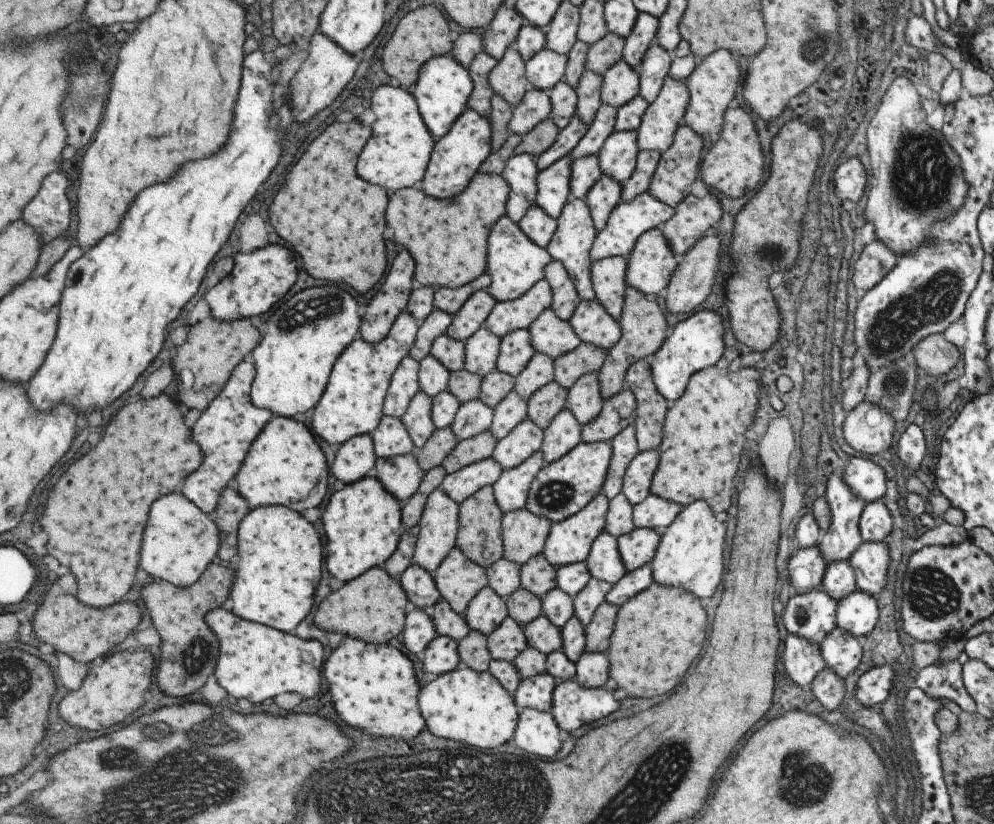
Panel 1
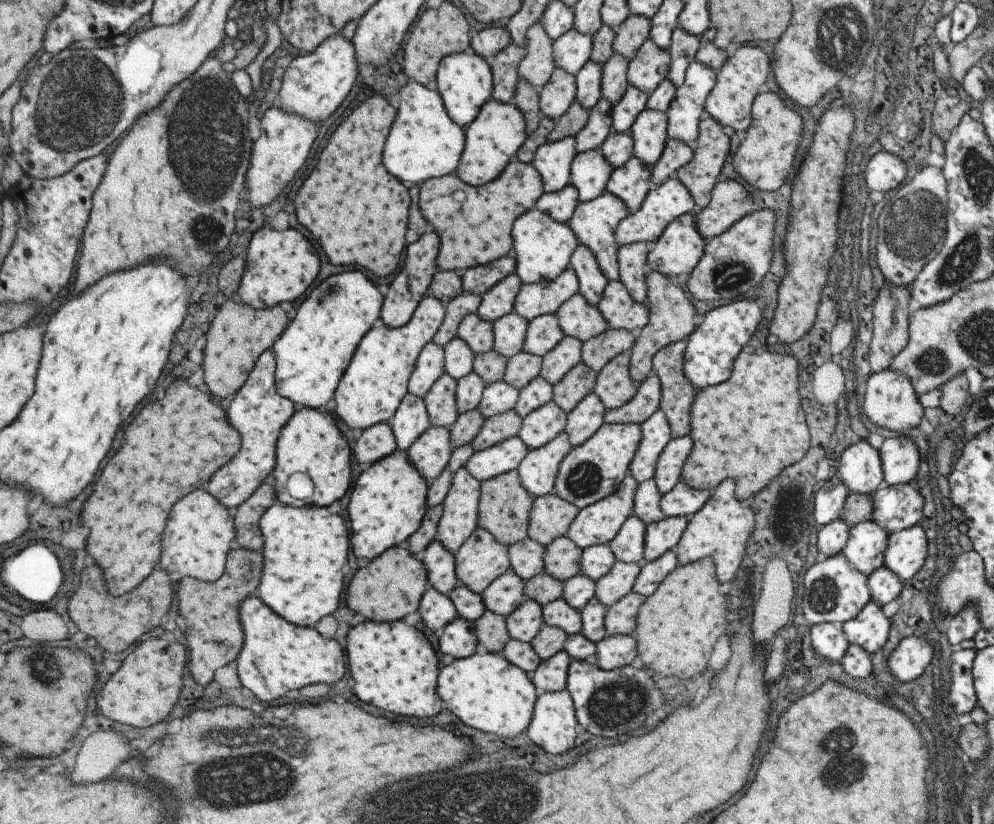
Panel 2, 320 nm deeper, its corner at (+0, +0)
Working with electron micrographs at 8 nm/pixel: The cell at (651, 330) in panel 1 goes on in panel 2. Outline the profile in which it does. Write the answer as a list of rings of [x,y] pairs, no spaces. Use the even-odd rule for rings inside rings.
[[[647,271],[645,306],[649,311],[647,324],[635,334],[633,346],[628,352],[630,375],[637,384],[652,372],[651,361],[655,352],[678,340],[686,339],[697,326],[698,320],[695,308],[685,296],[683,288],[674,286],[665,275],[657,271]]]

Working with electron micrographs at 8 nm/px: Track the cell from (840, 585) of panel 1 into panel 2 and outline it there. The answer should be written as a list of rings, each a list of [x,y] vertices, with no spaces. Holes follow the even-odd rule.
[[[861,521],[848,530],[848,539],[841,554],[867,576],[882,565],[888,533],[875,521]]]

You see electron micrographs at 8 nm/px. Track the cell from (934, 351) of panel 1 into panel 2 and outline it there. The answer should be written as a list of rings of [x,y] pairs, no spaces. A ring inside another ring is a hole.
[[[964,374],[957,375],[939,387],[941,396],[939,397],[939,407],[951,421],[959,420],[968,404],[971,395],[967,388],[967,379]]]

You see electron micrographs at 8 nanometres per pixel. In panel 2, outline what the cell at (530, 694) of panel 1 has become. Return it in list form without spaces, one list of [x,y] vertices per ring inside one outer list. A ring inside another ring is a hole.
[[[563,650],[540,661],[529,675],[538,692],[560,691],[566,686],[566,674],[571,657]]]

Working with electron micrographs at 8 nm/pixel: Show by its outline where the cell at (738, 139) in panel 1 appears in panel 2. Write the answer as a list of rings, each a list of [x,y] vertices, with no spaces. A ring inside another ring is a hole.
[[[771,91],[755,95],[750,113],[752,123],[745,130],[746,136],[733,156],[732,165],[735,172],[757,190],[776,191],[785,182],[791,170],[803,122],[795,110],[791,110]]]

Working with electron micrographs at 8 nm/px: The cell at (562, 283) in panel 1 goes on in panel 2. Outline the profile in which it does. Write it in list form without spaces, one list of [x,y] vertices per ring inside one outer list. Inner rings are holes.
[[[577,245],[569,259],[568,267],[572,268],[578,280],[578,293],[590,305],[601,300],[602,292],[608,283],[598,267],[595,256],[585,245]]]

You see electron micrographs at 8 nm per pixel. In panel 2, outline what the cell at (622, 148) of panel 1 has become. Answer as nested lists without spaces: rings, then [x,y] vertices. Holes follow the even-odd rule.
[[[645,108],[635,117],[628,130],[632,136],[632,156],[647,166],[654,165],[661,156],[666,136],[667,117],[664,112]]]

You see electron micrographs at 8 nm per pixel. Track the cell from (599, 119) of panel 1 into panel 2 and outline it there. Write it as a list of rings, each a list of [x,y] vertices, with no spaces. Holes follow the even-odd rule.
[[[628,85],[623,96],[612,105],[610,115],[612,118],[611,132],[627,133],[639,112],[645,110],[649,94],[641,92],[633,85]]]

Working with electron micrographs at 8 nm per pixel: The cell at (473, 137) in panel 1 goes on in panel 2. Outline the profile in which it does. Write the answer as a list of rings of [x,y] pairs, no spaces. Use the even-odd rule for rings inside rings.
[[[489,98],[480,106],[473,122],[464,128],[464,147],[455,170],[457,176],[473,186],[481,186],[497,178],[526,139],[525,127],[524,116],[513,102],[502,103]]]

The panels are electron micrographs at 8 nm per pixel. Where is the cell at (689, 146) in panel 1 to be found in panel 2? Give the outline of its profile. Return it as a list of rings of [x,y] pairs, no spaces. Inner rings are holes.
[[[702,116],[698,124],[698,135],[692,144],[693,156],[691,160],[678,168],[675,177],[689,191],[696,209],[702,209],[709,204],[711,191],[716,185],[715,178],[721,170],[725,156],[729,154],[729,132],[724,129],[716,120],[709,116]]]

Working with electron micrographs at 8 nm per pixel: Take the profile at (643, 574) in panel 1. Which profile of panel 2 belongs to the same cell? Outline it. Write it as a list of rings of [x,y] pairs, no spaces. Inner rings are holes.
[[[673,549],[666,550],[661,556],[652,561],[646,561],[640,568],[637,578],[634,580],[632,591],[648,597],[662,580],[678,565],[677,557]]]

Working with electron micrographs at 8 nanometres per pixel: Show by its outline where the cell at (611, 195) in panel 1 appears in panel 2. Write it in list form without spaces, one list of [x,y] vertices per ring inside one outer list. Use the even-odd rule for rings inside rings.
[[[629,157],[622,167],[614,168],[605,185],[609,191],[619,197],[630,213],[634,213],[652,188],[650,182],[652,166],[643,164],[637,157]]]

